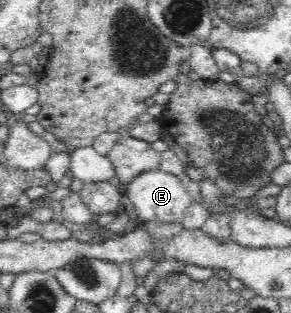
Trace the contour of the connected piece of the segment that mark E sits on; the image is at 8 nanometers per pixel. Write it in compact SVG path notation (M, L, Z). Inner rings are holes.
M160 167L143 171L141 175L138 175L136 179L124 187L123 193L135 207L134 219L141 220L143 223L147 221L179 222L186 209L194 203L178 177L163 171Z

